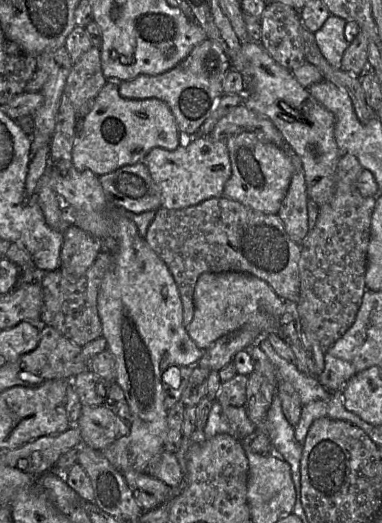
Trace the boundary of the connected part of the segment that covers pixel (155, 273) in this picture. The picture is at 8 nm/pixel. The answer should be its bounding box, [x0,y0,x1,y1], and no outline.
[49,157,203,473]

